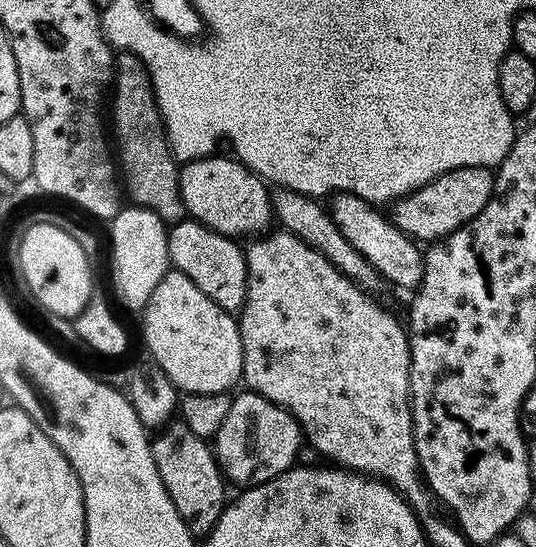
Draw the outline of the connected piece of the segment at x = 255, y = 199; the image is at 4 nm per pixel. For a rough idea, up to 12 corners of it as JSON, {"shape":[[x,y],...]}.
{"shape":[[234,157],[179,171],[188,215],[226,238],[273,222],[268,183]]}

